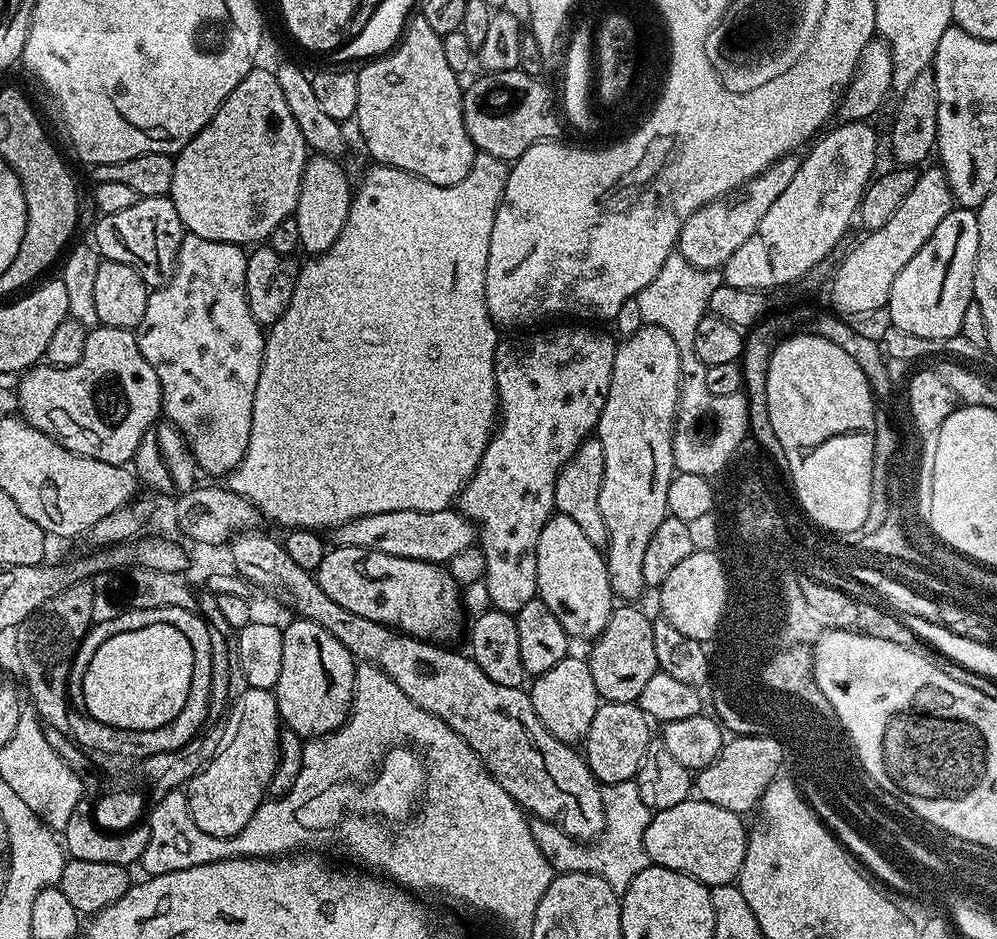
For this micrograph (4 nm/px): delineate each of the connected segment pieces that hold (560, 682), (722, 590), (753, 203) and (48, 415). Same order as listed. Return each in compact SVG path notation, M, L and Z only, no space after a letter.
M575 654L564 657L558 666L550 666L542 675L535 677L530 684L530 695L534 714L546 726L546 730L556 740L573 746L579 745L590 730L590 722L594 722L594 714L601 706L600 695L594 686L594 674L590 674L587 659L580 660Z
M692 551L679 566L670 570L668 577L658 585L658 592L663 619L668 620L674 630L701 642L711 641L719 633L720 610L730 593L724 561L717 553L715 556L712 552Z
M786 155L773 162L765 172L747 180L742 187L735 188L733 192L727 192L725 196L719 196L714 202L694 210L694 214L686 218L680 231L678 254L695 268L723 269L730 254L734 254L734 250L738 250L738 246L742 246L742 242L746 242L746 238L750 238L750 234L758 230L758 222L762 222L766 210L770 210L782 190L790 186L794 174L798 174L800 161L799 155Z
M97 326L91 329L86 338L86 350L82 350L82 358L78 358L74 366L30 368L19 377L19 390L18 412L25 422L54 438L54 442L66 446L66 450L94 458L98 462L127 465L135 457L146 430L162 416L158 374L154 374L154 366L142 358L142 350L138 350L136 334L131 328Z

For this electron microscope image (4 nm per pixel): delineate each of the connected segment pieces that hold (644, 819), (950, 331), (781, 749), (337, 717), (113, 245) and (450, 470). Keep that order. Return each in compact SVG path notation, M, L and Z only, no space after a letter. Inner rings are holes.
M635 779L607 785L603 793L606 823L602 835L595 842L574 840L556 824L549 824L547 820L533 819L532 833L534 842L538 842L538 850L542 850L542 854L557 873L589 872L603 878L618 894L623 894L633 878L649 867L650 861L644 849L644 835L646 826L652 820L652 812L646 802L642 802L642 794L638 794Z
M953 207L938 230L930 234L926 246L902 266L894 286L890 286L890 298L886 307L892 319L892 328L906 334L918 334L918 338L954 338L960 335L962 317L966 306L974 301L974 266L978 258L978 218L970 208Z
M733 735L710 766L695 773L695 795L706 802L714 802L714 806L722 806L722 810L747 814L759 805L760 795L781 771L783 760L786 760L785 745L773 736Z
M303 618L293 621L282 628L282 674L278 674L274 689L276 705L283 727L294 730L297 736L325 736L338 731L352 711L357 661L350 650L346 650L330 630L318 626L318 622Z
M142 196L127 210L100 216L97 221L94 247L103 259L122 262L130 266L130 270L138 270L149 289L163 288L167 284L176 268L182 238L186 235L172 199L168 196Z
M477 151L472 160L472 169L462 182L454 186L438 186L434 182L426 182L417 176L411 176L406 170L398 170L389 164L371 165L372 169L360 180L360 185L355 185L352 194L352 205L350 214L346 218L346 226L342 226L342 234L338 234L338 242L330 246L321 256L314 256L305 259L300 264L300 273L294 286L294 298L290 298L290 306L286 306L286 314L278 318L278 322L267 329L264 341L264 361L262 370L258 374L258 390L254 390L254 410L252 411L252 421L250 422L250 442L246 446L246 454L242 462L230 473L226 480L226 487L234 494L246 498L257 510L265 521L273 520L276 524L281 524L284 530L293 528L311 528L313 530L334 530L354 518L362 518L370 514L382 514L386 510L442 510L449 507L459 497L460 491L466 486L466 482L474 474L478 462L488 445L493 431L498 423L498 405L496 403L496 379L494 378L494 354L498 343L497 325L492 323L488 307L484 301L484 287L486 286L486 258L490 258L490 234L494 230L494 218L500 205L500 200L506 190L508 173L510 171L509 161L494 158L492 154Z

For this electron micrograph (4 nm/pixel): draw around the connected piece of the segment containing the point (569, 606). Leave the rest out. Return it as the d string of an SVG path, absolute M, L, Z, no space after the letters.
M553 514L542 526L542 534L538 534L538 578L536 579L538 599L550 606L550 611L558 622L562 622L562 630L573 640L591 642L602 634L606 622L614 607L614 593L608 577L608 561L605 553L582 534L580 527L570 518Z

